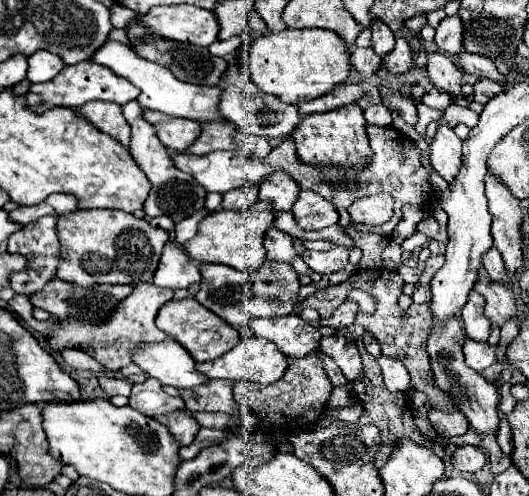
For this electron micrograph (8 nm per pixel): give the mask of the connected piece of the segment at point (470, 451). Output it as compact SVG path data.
M459 446L457 452L453 454L453 464L461 472L477 472L487 464L485 454L477 446Z

